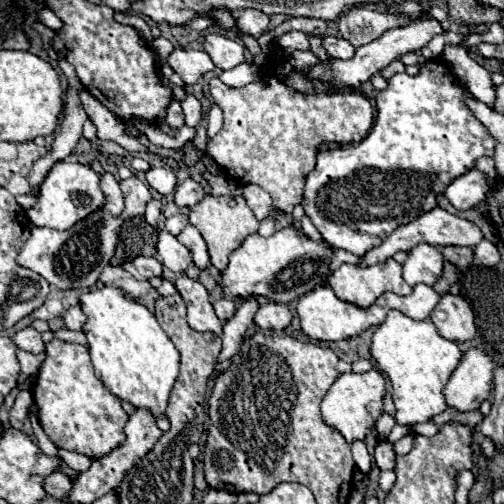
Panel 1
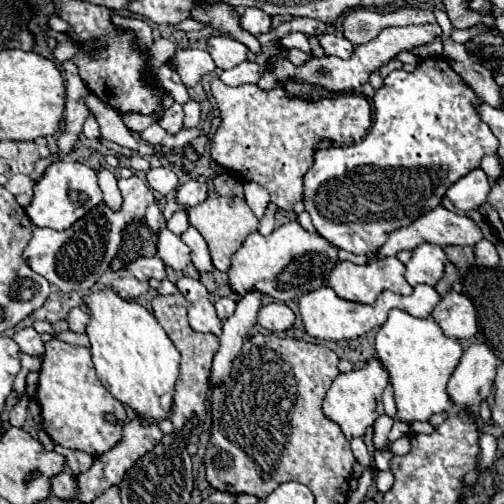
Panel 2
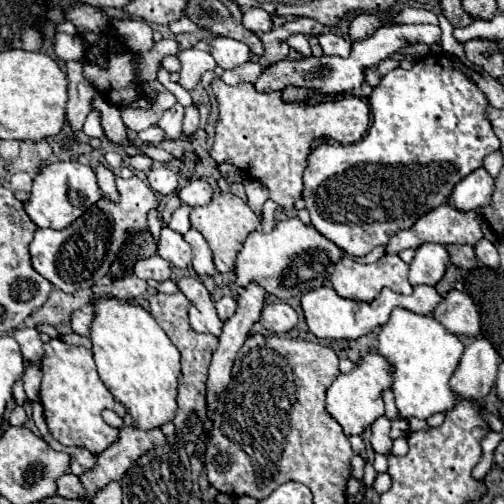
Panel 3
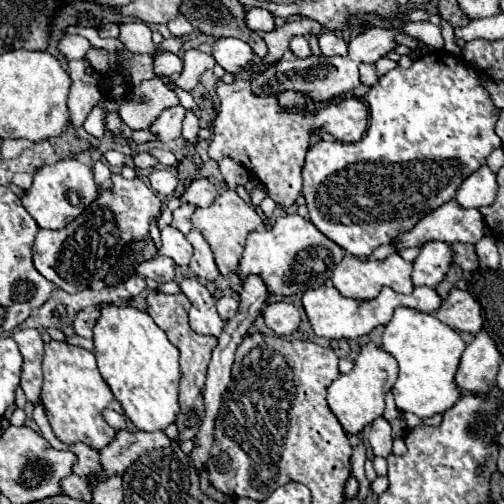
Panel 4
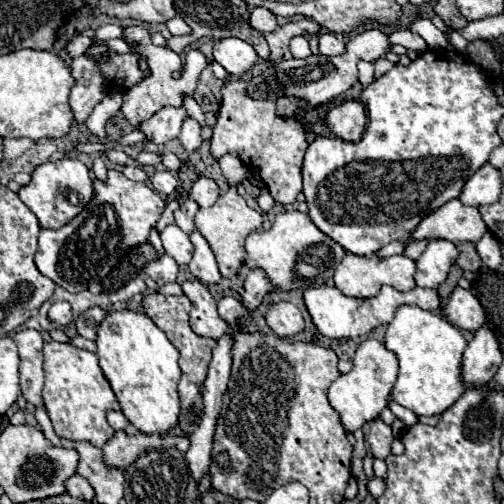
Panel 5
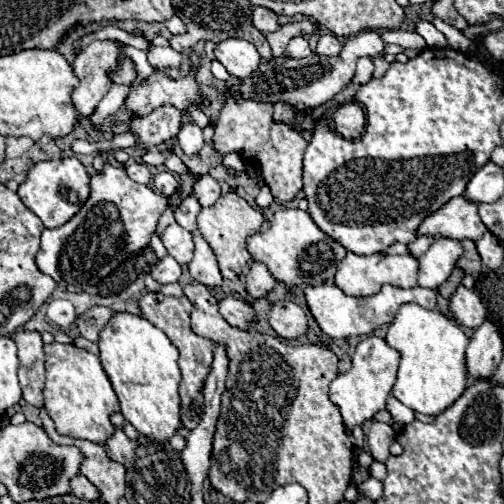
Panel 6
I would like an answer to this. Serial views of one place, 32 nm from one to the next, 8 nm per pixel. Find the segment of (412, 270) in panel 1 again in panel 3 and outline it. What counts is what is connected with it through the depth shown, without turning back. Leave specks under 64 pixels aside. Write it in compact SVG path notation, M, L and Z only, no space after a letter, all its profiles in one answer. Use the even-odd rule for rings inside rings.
M422 244L416 250L414 260L410 262L410 274L408 280L412 286L418 284L428 284L428 286L436 286L444 272L446 272L446 264L448 264L448 250L444 244Z

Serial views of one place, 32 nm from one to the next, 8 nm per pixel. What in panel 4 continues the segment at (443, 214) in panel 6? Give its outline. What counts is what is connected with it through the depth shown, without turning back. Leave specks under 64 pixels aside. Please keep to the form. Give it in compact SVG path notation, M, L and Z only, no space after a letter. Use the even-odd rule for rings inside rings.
M456 200L442 204L436 212L424 216L410 232L404 232L396 242L398 248L420 246L430 240L470 242L476 244L484 236L484 220L476 208L460 208Z

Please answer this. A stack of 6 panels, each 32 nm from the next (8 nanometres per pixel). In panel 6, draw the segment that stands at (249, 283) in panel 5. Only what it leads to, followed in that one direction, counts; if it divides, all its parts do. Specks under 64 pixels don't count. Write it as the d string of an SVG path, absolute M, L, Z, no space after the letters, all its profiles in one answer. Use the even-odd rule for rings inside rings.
M256 260L250 264L250 272L246 276L246 290L250 296L250 304L264 298L272 288L276 280L272 280L272 272L264 268L264 264L256 264Z

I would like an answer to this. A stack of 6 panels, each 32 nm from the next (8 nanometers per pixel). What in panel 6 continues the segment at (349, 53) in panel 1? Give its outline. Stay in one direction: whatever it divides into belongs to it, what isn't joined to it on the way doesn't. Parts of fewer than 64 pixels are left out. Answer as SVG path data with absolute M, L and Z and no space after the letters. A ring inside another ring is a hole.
M334 34L320 36L318 46L316 46L316 52L318 54L322 54L322 56L338 56L340 50L342 50L342 44L338 42L338 38Z

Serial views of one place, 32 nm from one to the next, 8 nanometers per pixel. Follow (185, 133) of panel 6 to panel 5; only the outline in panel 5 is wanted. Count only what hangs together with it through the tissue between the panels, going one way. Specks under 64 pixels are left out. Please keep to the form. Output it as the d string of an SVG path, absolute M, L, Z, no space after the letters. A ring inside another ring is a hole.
M186 118L184 120L184 126L182 126L182 132L180 132L180 142L182 142L182 148L186 152L194 152L202 146L202 136L200 136L200 124L194 120L194 118Z

